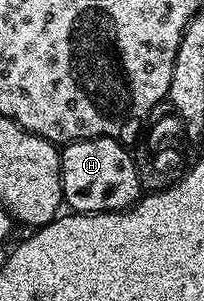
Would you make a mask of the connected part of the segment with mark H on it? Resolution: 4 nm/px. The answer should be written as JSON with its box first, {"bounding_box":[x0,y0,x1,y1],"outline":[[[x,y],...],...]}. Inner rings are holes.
{"bounding_box":[61,135,138,212],"outline":[[[105,135],[99,139],[78,139],[61,148],[62,198],[71,212],[125,211],[138,202],[138,163],[122,147],[125,146],[119,140]]]}

